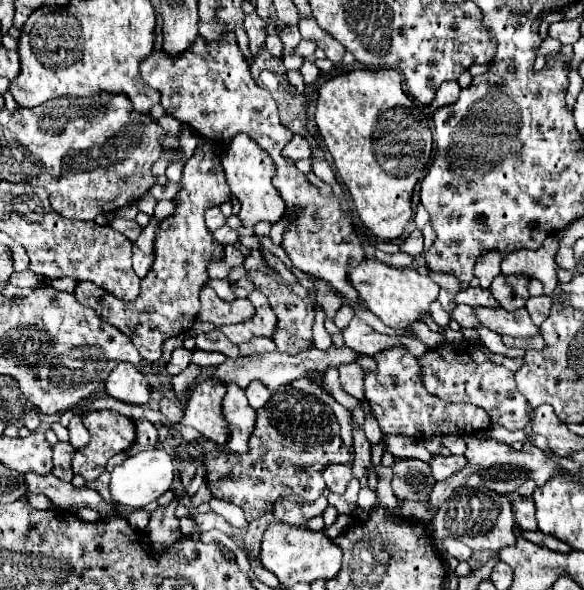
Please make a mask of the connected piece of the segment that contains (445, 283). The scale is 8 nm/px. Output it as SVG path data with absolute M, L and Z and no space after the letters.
M429 273L437 283L439 283L439 287L441 287L441 293L439 293L439 303L443 305L443 309L451 315L451 311L453 311L453 307L455 307L455 295L457 295L457 291L461 289L461 285L459 285L459 281L455 279L455 277L451 277L451 275L443 275L443 273Z

